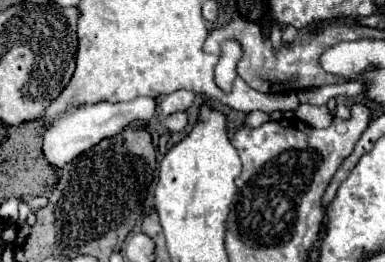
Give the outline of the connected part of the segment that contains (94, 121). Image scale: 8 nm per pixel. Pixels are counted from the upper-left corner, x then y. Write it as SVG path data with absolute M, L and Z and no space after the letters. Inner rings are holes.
M136 98L130 102L98 102L98 104L84 104L58 120L52 120L46 134L42 136L42 154L54 166L58 177L62 176L62 166L72 162L78 154L90 150L104 138L112 138L120 134L128 124L146 124L156 110L154 98Z

